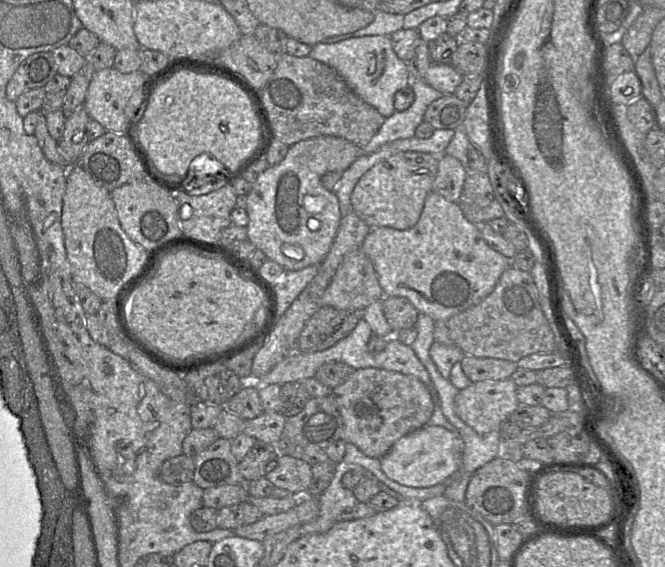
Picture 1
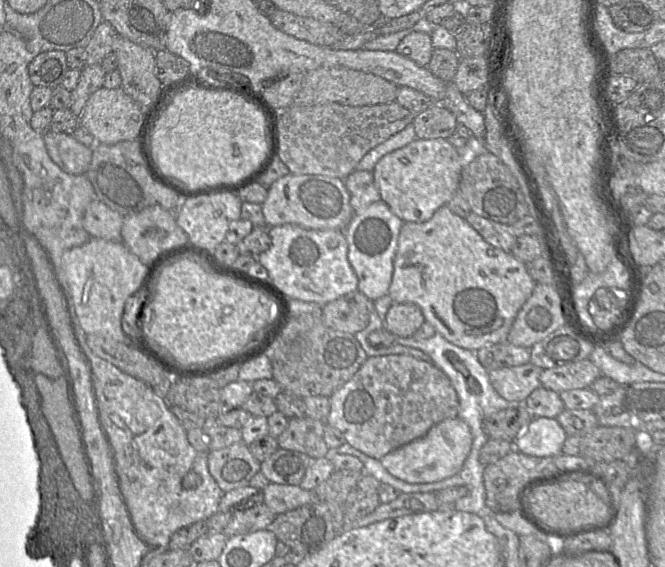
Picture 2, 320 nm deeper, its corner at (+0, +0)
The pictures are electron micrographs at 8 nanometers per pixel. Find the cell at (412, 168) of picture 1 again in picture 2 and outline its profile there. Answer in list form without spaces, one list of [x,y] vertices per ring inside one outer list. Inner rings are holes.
[[[416,139],[403,148],[384,155],[373,169],[373,178],[380,198],[394,215],[403,222],[423,223],[428,221],[441,206],[447,205],[458,192],[462,171],[457,149],[447,139]]]

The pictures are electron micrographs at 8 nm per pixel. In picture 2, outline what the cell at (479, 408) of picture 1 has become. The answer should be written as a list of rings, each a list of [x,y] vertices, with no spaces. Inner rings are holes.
[[[532,363],[503,367],[488,371],[496,392],[510,402],[524,402],[533,390],[541,386],[539,377],[543,368]]]

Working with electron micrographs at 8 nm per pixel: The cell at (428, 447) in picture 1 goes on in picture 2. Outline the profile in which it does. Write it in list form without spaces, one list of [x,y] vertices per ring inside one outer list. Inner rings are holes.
[[[459,417],[445,419],[422,437],[385,455],[380,461],[394,477],[412,484],[438,482],[458,473],[467,459],[473,442],[469,425]]]

